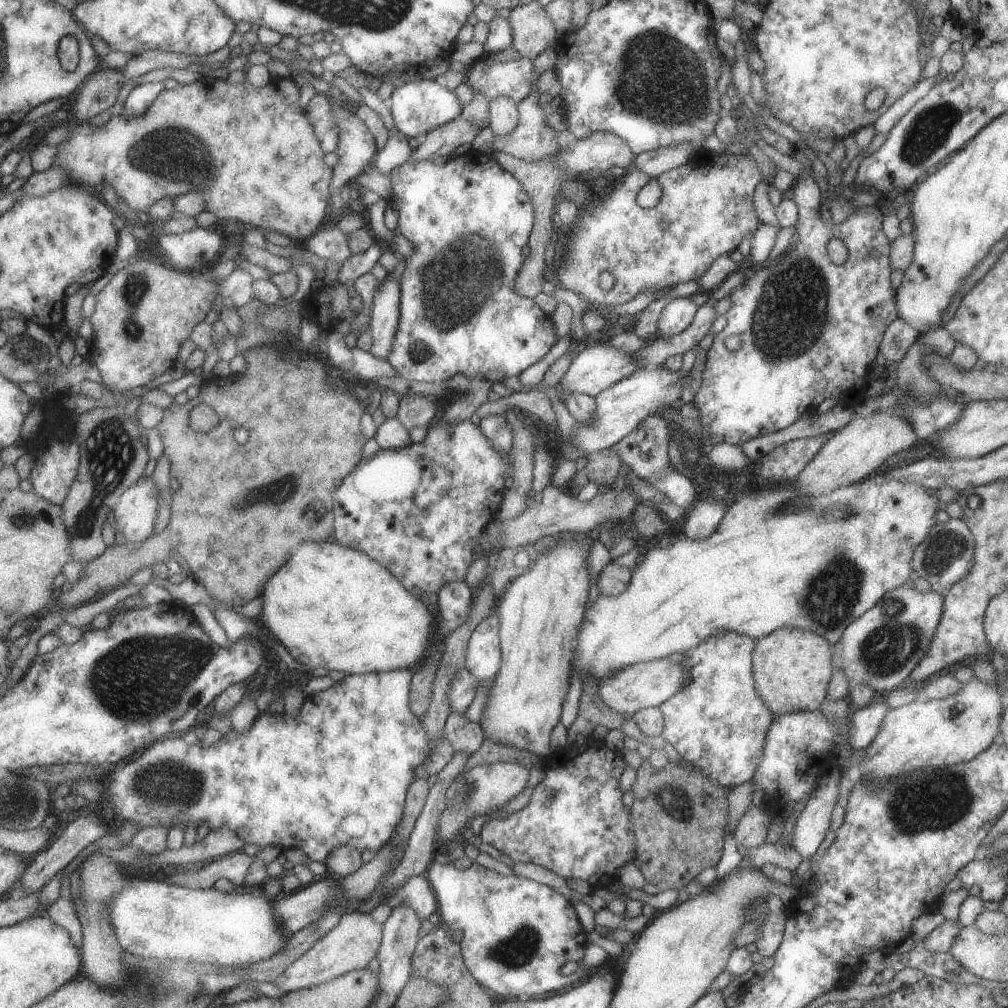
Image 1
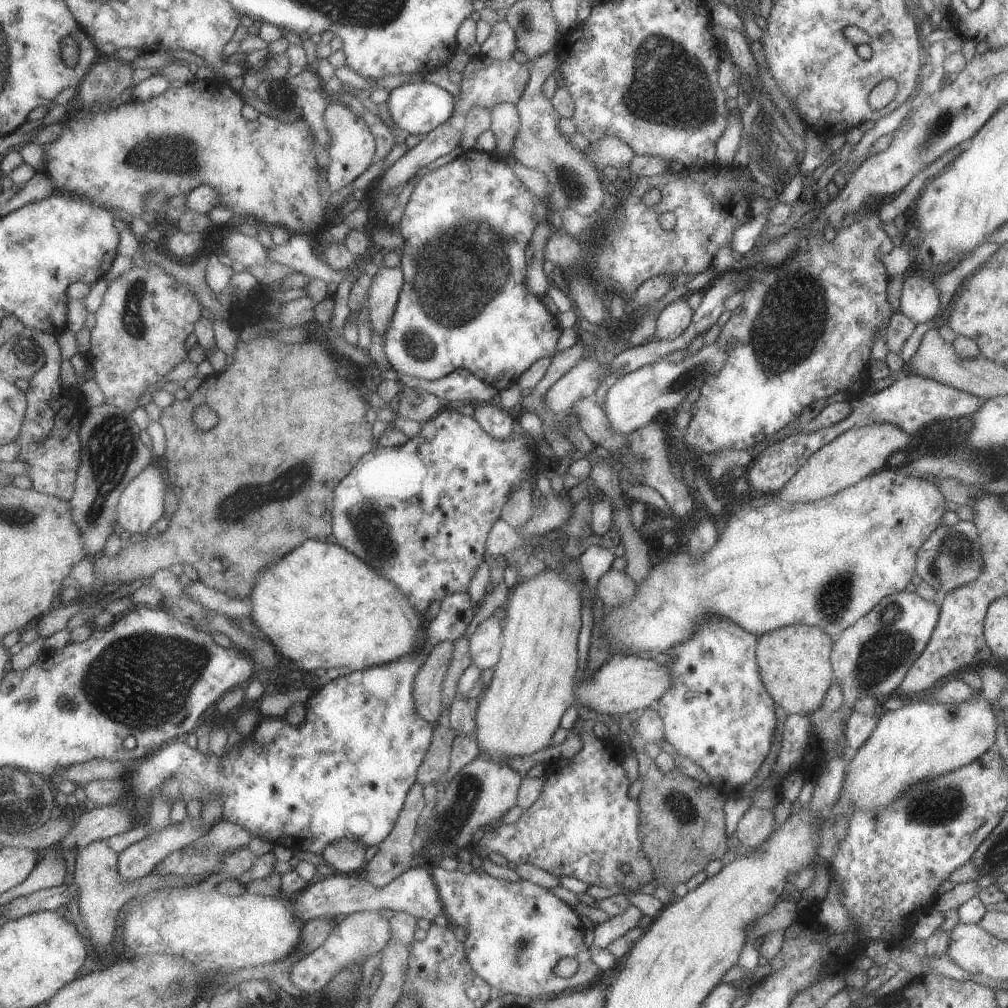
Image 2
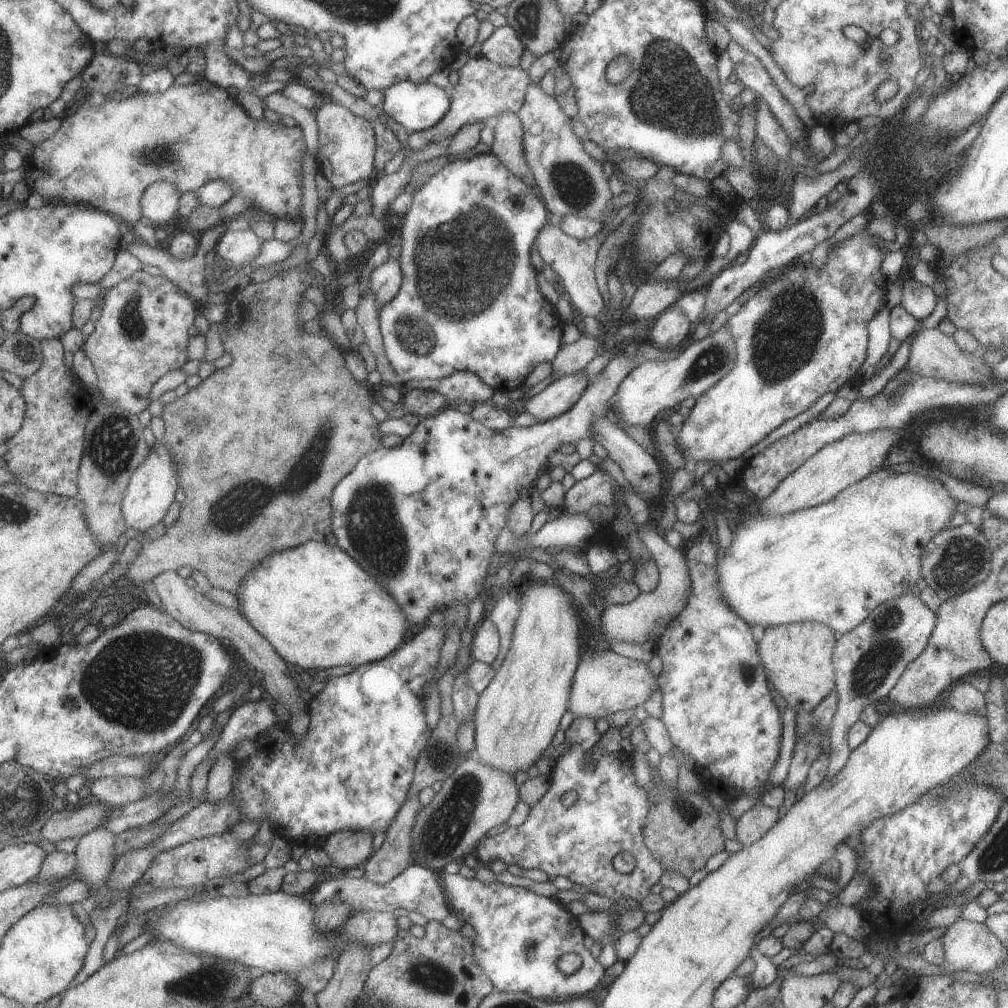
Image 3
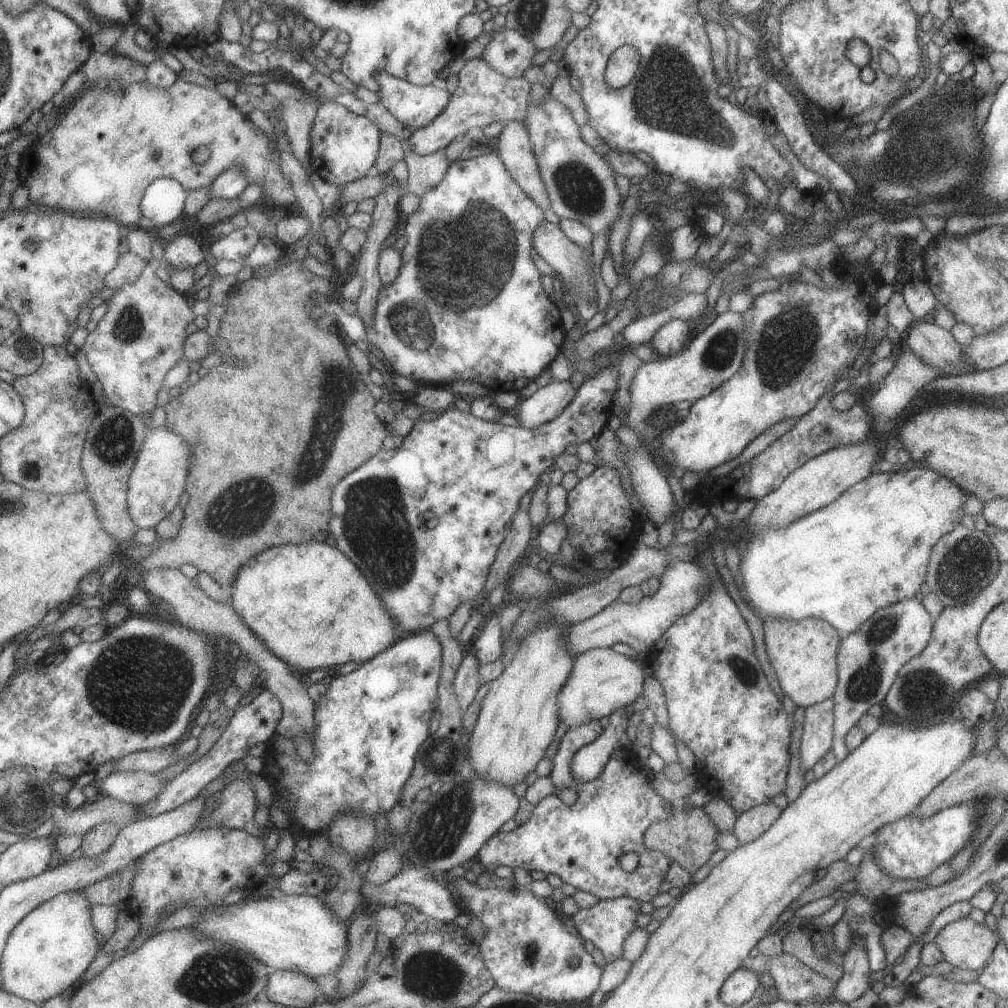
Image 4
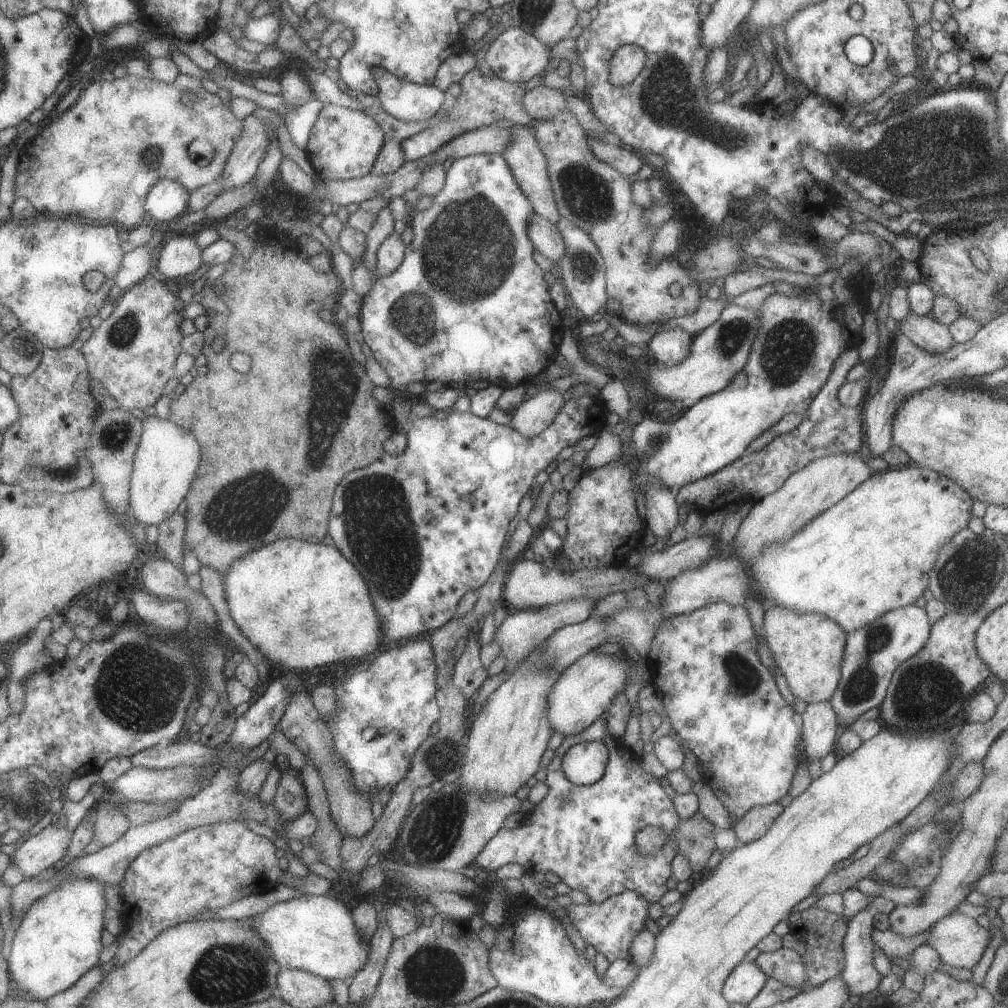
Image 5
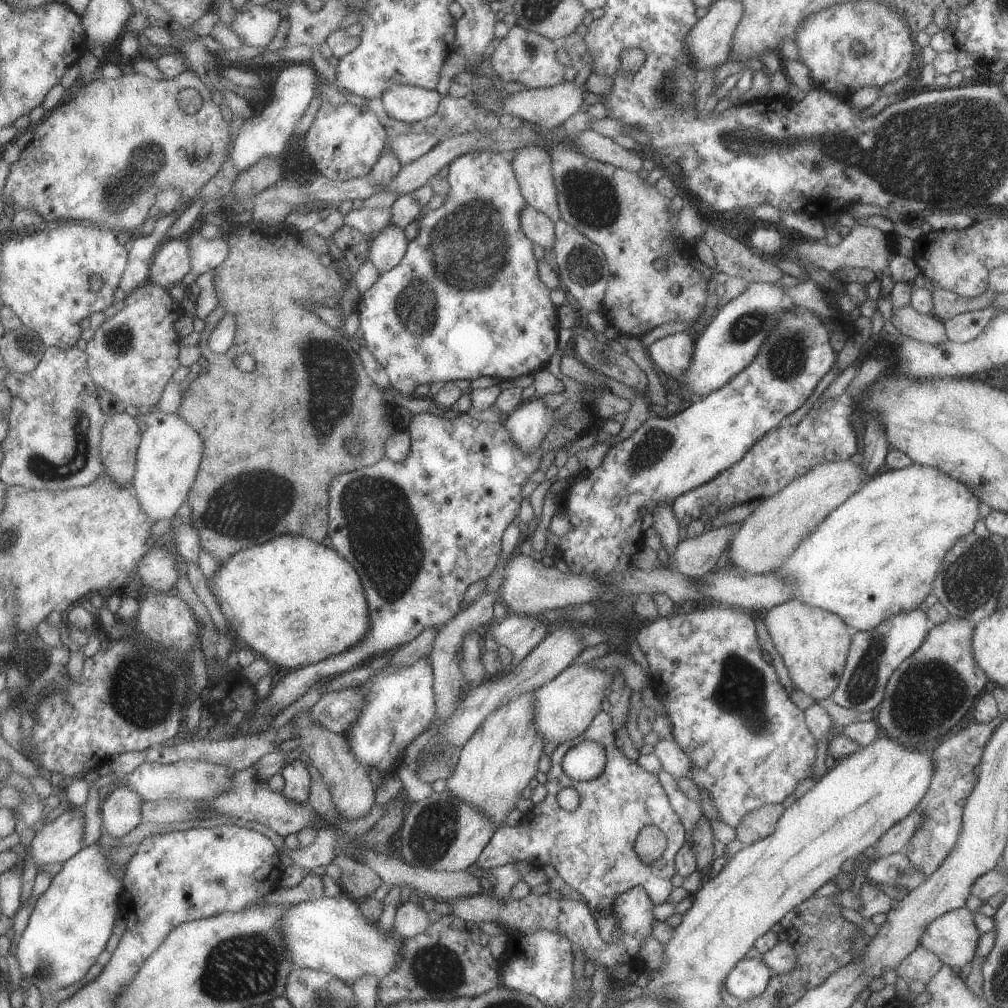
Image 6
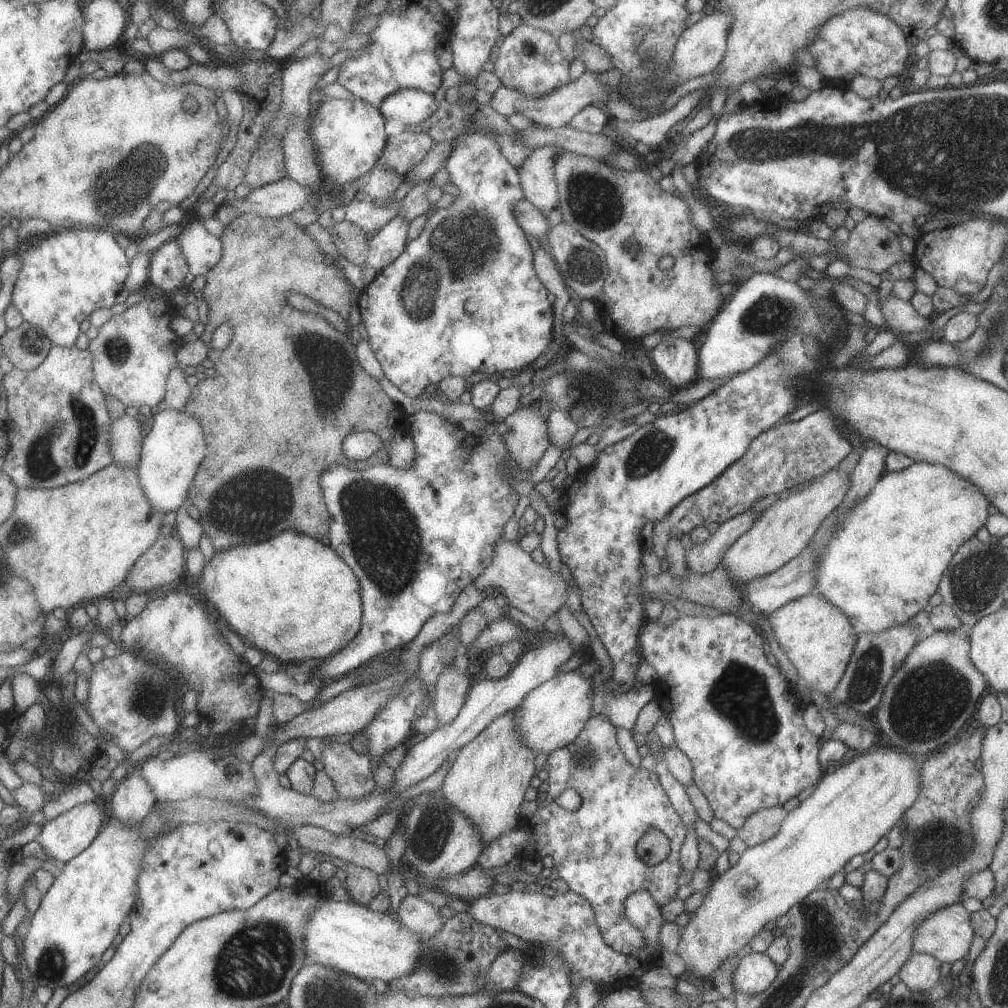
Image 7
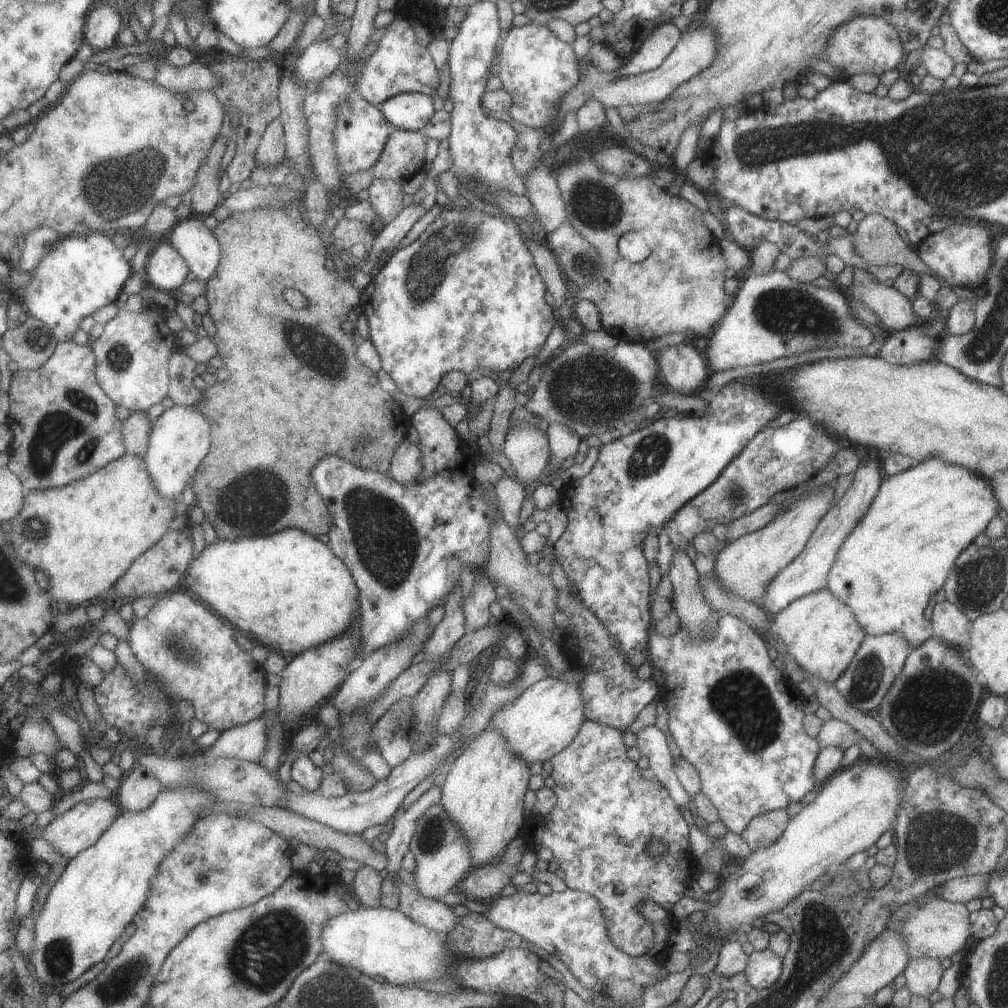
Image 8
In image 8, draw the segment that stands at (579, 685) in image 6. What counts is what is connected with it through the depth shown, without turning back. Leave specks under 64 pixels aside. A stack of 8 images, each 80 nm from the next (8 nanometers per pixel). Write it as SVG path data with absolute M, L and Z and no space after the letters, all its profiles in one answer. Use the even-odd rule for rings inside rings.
M548 676L525 688L517 700L505 704L503 710L495 712L488 729L501 730L510 743L511 750L519 754L523 762L528 765L543 763L543 760L550 760L574 741L580 725L586 720L583 704L577 684L567 684Z

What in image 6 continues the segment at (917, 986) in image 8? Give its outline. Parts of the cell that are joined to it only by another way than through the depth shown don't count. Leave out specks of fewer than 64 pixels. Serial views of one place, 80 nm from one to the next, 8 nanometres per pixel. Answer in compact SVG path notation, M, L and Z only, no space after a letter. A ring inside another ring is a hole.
M917 945L895 968L897 976L900 976L907 984L913 980L919 980L926 985L931 977L939 970L942 962L926 948Z

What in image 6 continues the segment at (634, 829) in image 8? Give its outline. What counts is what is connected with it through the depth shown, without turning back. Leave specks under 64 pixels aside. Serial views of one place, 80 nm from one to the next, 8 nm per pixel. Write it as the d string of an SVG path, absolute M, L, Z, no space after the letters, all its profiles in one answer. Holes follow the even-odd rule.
M599 711L581 734L578 734L577 737L572 738L570 741L558 744L549 754L550 767L546 773L544 783L546 788L545 798L528 813L522 815L521 823L516 827L506 824L499 825L490 844L483 850L482 856L478 858L477 862L479 866L487 871L491 870L491 868L497 868L497 866L505 866L509 862L523 862L523 860L531 864L533 868L542 868L545 865L553 866L564 884L581 894L589 910L595 914L594 919L602 940L608 943L615 941L620 936L620 928L616 925L616 914L611 914L612 906L620 894L639 885L645 889L653 904L661 904L667 900L667 896L674 888L671 885L671 876L676 873L674 858L676 852L684 843L686 834L679 817L669 804L667 795L660 785L657 775L643 770L636 762L628 760L621 753L613 743L615 731L616 729L609 714ZM579 743L601 745L606 754L606 761L601 774L586 781L571 780L561 768L561 759L565 752ZM565 786L574 788L579 795L579 804L572 811L559 808L557 802L555 802L555 794ZM648 827L659 829L666 838L664 853L651 864L641 862L634 851L634 842L639 830Z

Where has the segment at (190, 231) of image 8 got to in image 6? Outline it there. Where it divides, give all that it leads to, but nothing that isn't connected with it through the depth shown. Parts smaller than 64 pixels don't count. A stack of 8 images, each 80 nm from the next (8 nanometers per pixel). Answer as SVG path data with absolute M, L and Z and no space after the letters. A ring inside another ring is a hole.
M195 233L186 238L190 244L192 272L196 275L211 272L229 256L230 246L225 236L217 240L203 238Z

